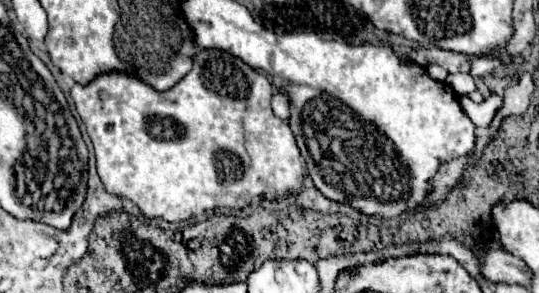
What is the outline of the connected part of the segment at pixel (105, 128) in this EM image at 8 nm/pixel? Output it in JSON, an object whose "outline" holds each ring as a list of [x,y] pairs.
{"outline":[[[198,49],[198,53],[194,55],[194,65],[192,71],[178,81],[178,85],[170,87],[168,91],[156,91],[150,85],[146,85],[144,81],[140,81],[138,77],[130,75],[130,73],[118,73],[118,71],[108,71],[108,73],[100,73],[98,77],[94,77],[88,85],[78,85],[74,83],[70,89],[72,101],[76,105],[76,111],[82,119],[82,123],[86,125],[86,131],[92,139],[94,145],[94,153],[96,153],[96,165],[98,165],[98,175],[106,187],[106,191],[116,193],[124,199],[132,199],[144,215],[148,217],[162,217],[170,223],[174,221],[184,221],[190,219],[194,215],[202,215],[204,211],[210,211],[214,207],[232,207],[232,209],[240,209],[246,207],[248,203],[252,203],[258,197],[266,197],[266,199],[276,199],[288,191],[300,191],[302,187],[302,175],[306,171],[306,163],[300,157],[300,149],[294,141],[292,129],[280,121],[272,109],[270,109],[270,99],[272,99],[272,85],[270,81],[256,69],[252,69],[250,65],[246,65],[242,59],[222,51],[222,49]]]}

